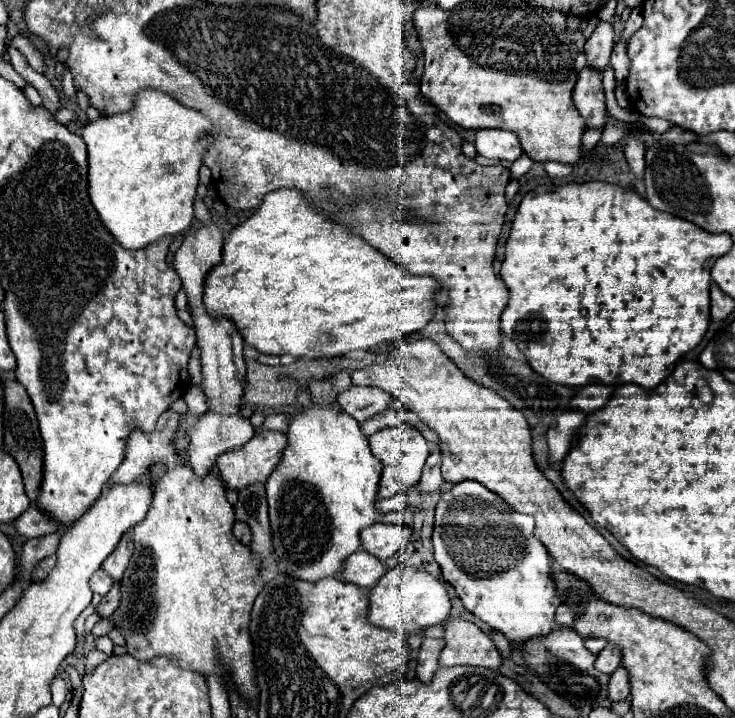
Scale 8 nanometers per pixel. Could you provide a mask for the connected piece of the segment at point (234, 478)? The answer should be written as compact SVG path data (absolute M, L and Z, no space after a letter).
M264 430L254 434L240 450L232 450L218 458L218 470L228 488L240 490L254 482L266 482L278 466L286 448L286 434Z

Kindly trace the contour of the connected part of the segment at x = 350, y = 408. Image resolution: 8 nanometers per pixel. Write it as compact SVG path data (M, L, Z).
M352 386L338 396L338 404L358 422L374 418L392 406L392 396L372 386Z

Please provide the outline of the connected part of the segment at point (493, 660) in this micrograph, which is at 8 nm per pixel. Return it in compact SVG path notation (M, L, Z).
M450 618L444 640L446 646L440 654L440 666L484 666L490 670L502 666L502 656L490 636L472 622Z

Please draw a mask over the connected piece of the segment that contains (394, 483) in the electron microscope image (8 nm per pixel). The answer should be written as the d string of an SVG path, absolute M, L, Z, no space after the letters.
M400 422L398 426L382 428L374 432L370 438L370 450L376 458L382 462L382 476L380 476L380 486L378 486L378 498L390 498L398 492L408 490L410 486L418 484L422 466L430 454L428 442L422 438L422 434L408 422Z

